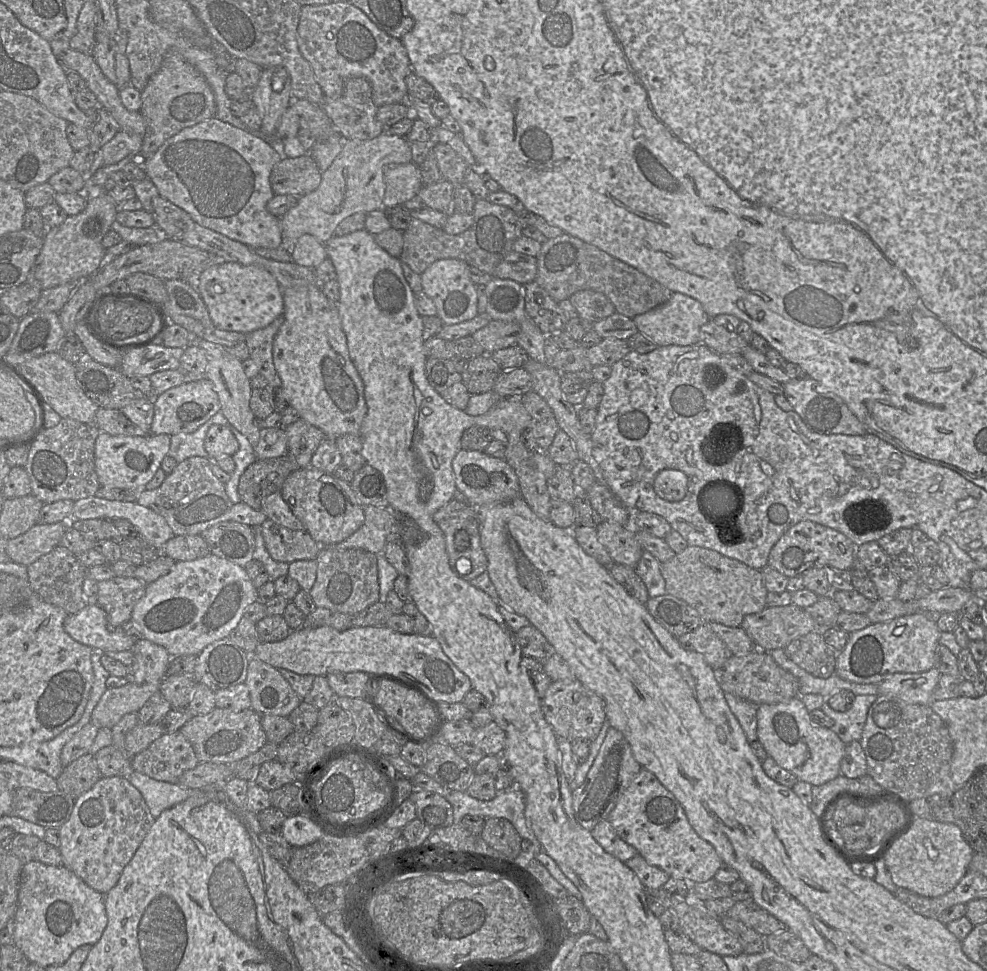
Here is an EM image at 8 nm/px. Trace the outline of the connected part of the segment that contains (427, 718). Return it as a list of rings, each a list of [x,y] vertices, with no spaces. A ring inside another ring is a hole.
[[[375,679],[371,686],[372,700],[409,734],[422,737],[435,723],[431,705],[416,690],[394,682]]]

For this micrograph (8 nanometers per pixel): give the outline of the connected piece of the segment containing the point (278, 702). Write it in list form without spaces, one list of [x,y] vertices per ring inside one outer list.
[[[253,656],[244,683],[250,693],[251,709],[260,715],[288,717],[301,702],[278,669]]]

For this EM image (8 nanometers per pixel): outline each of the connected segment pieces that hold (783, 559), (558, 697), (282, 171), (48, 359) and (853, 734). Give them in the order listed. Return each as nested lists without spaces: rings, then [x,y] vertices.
[[[801,521],[788,529],[772,547],[768,556],[768,566],[788,578],[803,576],[814,568],[830,571],[850,570],[856,557],[856,546],[841,532],[812,522]]]
[[[577,679],[551,682],[541,699],[541,709],[556,736],[570,742],[577,739],[594,740],[606,720],[604,700]]]
[[[309,153],[299,157],[282,157],[270,174],[275,195],[303,196],[317,189],[321,180],[322,171]]]
[[[51,352],[32,358],[18,367],[23,375],[37,387],[45,403],[49,404],[61,418],[96,425],[96,412],[100,407],[80,387],[75,376],[74,363],[65,360],[58,352]]]
[[[858,695],[850,709],[845,712],[836,711],[828,702],[823,702],[821,710],[833,720],[831,729],[845,744],[849,744],[852,741],[860,741],[868,711],[876,698],[875,695]]]

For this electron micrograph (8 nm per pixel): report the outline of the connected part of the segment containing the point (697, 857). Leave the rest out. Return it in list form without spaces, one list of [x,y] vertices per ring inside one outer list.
[[[641,769],[618,798],[607,820],[647,863],[664,870],[670,877],[682,878],[691,884],[706,882],[723,865],[715,848],[695,832],[680,802],[648,770]]]

